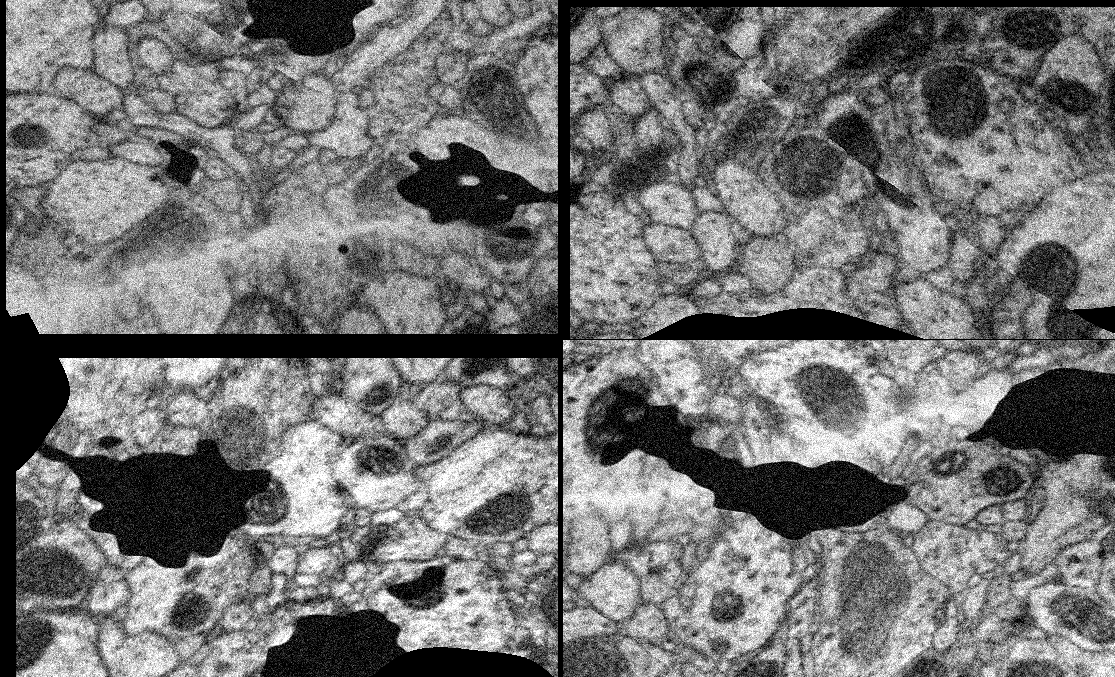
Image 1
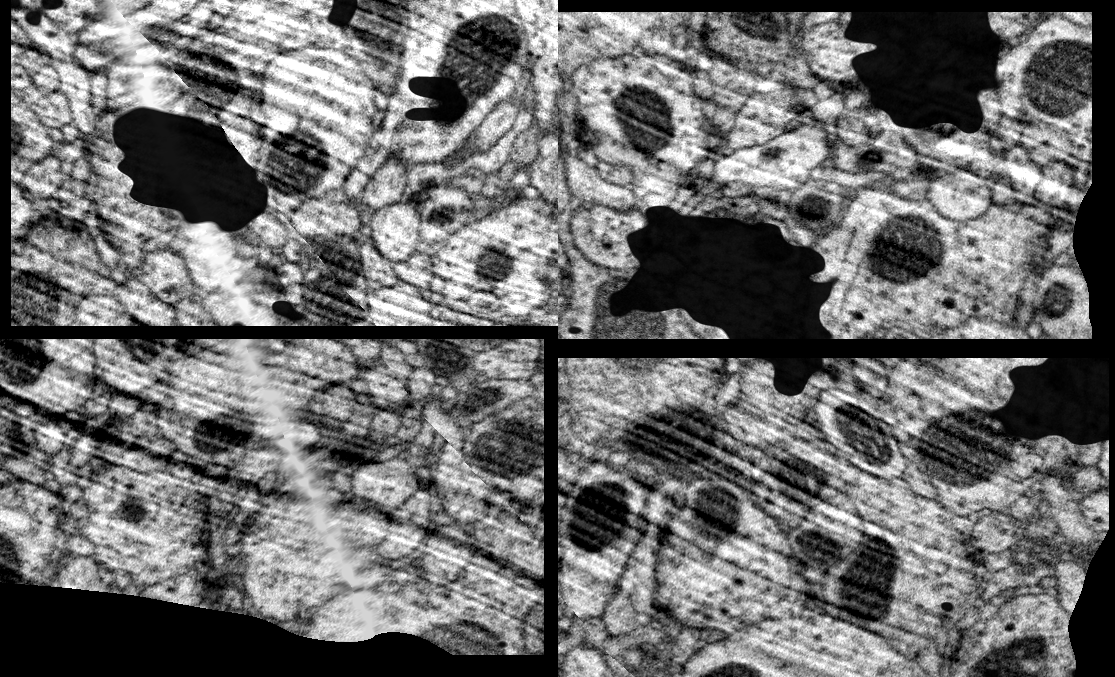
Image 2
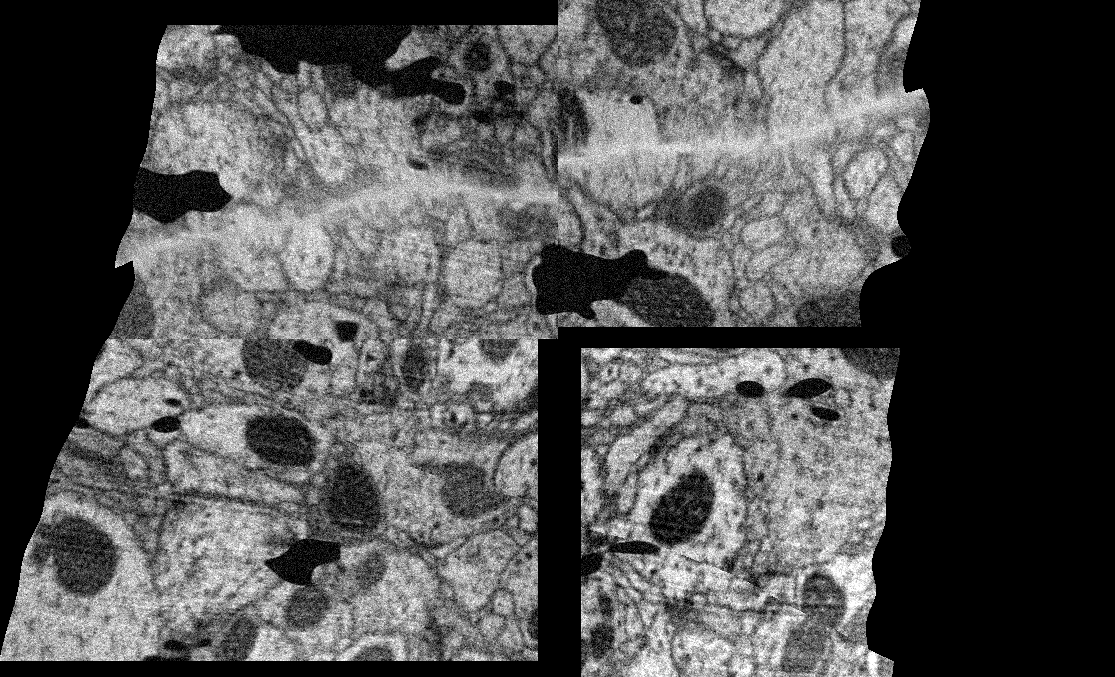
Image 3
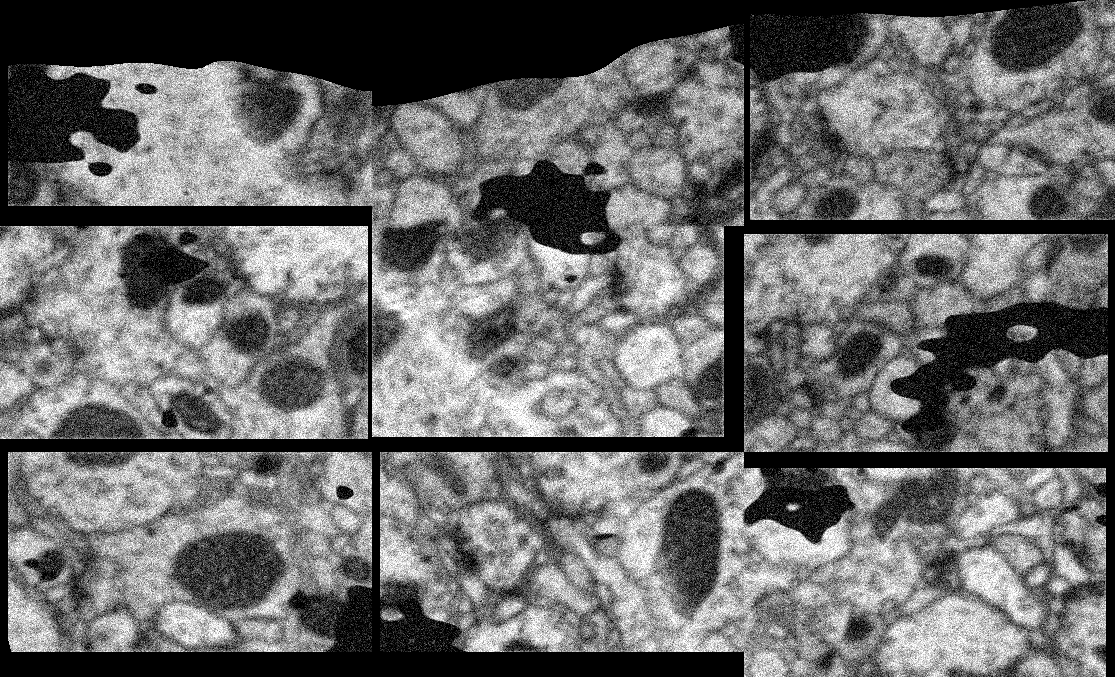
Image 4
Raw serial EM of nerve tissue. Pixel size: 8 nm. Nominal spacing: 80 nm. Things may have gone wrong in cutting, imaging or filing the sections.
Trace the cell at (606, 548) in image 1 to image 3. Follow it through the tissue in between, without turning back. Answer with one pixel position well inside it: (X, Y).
(567, 229)

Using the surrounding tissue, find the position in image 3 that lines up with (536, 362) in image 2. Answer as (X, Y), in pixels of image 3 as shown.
(369, 395)

